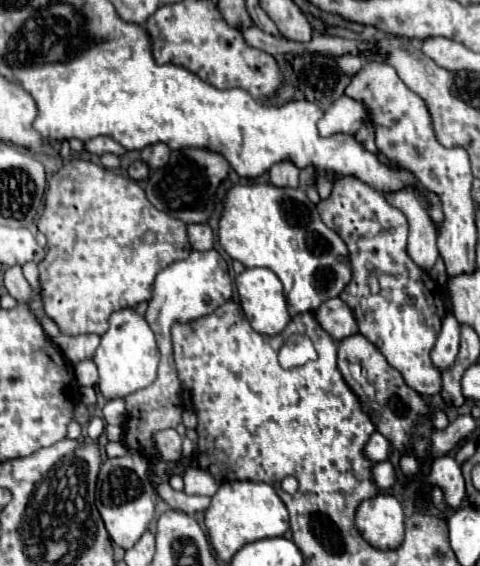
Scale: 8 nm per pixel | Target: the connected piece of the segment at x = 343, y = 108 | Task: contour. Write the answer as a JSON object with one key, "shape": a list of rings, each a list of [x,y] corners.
{"shape":[[[342,96],[318,120],[318,134],[320,136],[356,134],[356,130],[364,124],[366,118],[368,118],[368,112],[362,102]]]}

